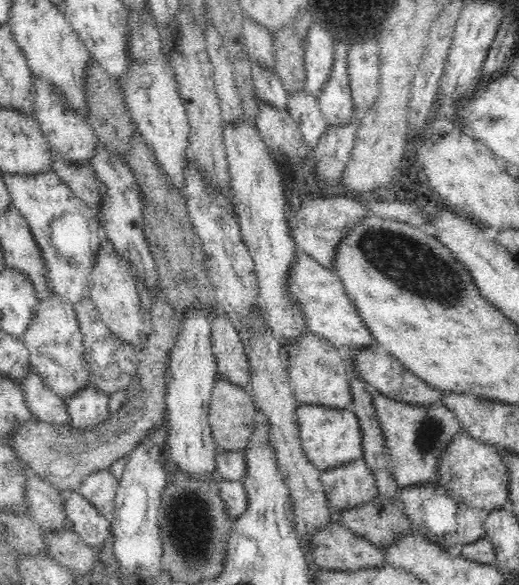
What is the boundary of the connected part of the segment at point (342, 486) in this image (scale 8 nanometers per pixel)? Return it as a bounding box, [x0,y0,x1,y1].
[320,459,378,511]

